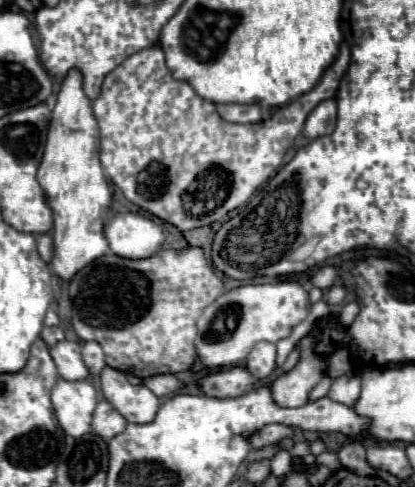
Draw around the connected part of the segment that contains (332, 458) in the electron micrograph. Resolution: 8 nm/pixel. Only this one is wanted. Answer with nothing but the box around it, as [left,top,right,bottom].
[316,451,342,471]

